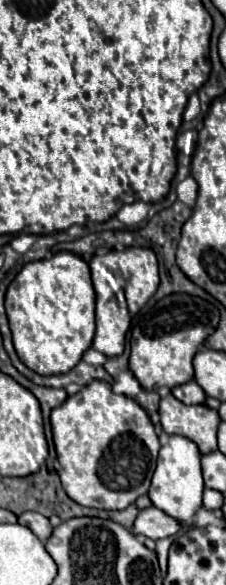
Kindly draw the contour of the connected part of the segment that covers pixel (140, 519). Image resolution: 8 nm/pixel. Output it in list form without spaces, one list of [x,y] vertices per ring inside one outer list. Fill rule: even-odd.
[[[143,508],[135,520],[135,528],[133,532],[143,534],[151,540],[159,540],[159,538],[167,538],[173,536],[177,532],[185,530],[185,524],[181,524],[179,520],[173,520],[171,516],[165,516],[165,512],[161,512],[159,508]]]

